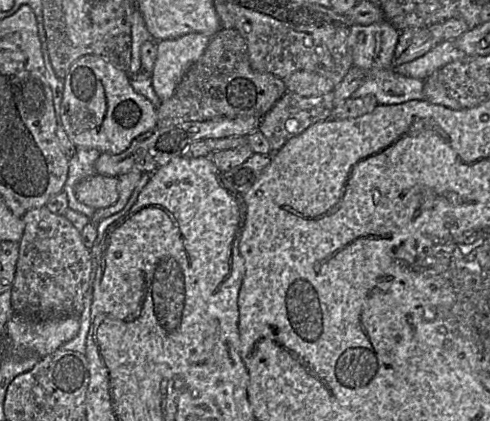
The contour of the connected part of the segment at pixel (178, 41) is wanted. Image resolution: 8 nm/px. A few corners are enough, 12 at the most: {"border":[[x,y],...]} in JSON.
{"border":[[211,37],[157,41],[150,77],[162,102],[172,97]]}

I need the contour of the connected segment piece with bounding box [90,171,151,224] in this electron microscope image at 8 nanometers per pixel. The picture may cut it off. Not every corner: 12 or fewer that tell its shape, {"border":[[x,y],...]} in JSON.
{"border":[[131,171],[117,177],[118,200],[95,209],[91,223],[128,210],[151,173]]}

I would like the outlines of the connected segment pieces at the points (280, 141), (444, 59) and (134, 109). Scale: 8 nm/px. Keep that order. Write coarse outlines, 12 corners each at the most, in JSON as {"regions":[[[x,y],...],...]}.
{"regions":[[[333,91],[287,92],[258,130],[274,153],[311,125],[330,119]],[[446,40],[421,57],[395,66],[425,80],[466,53]],[[84,55],[59,124],[77,147],[119,154],[156,128],[130,77]]]}

